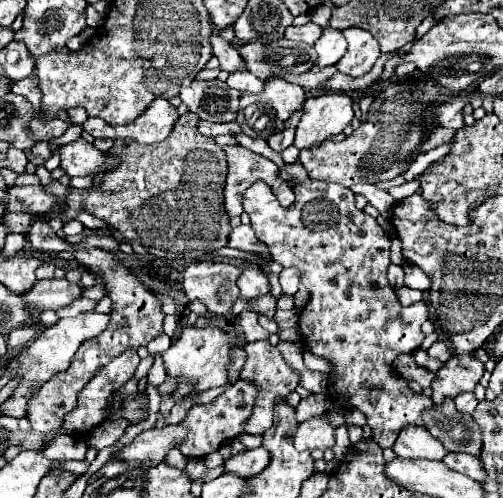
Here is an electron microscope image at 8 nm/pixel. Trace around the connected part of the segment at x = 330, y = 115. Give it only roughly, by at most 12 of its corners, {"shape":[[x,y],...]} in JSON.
{"shape":[[349,94],[305,102],[295,146],[311,148],[353,120]]}

